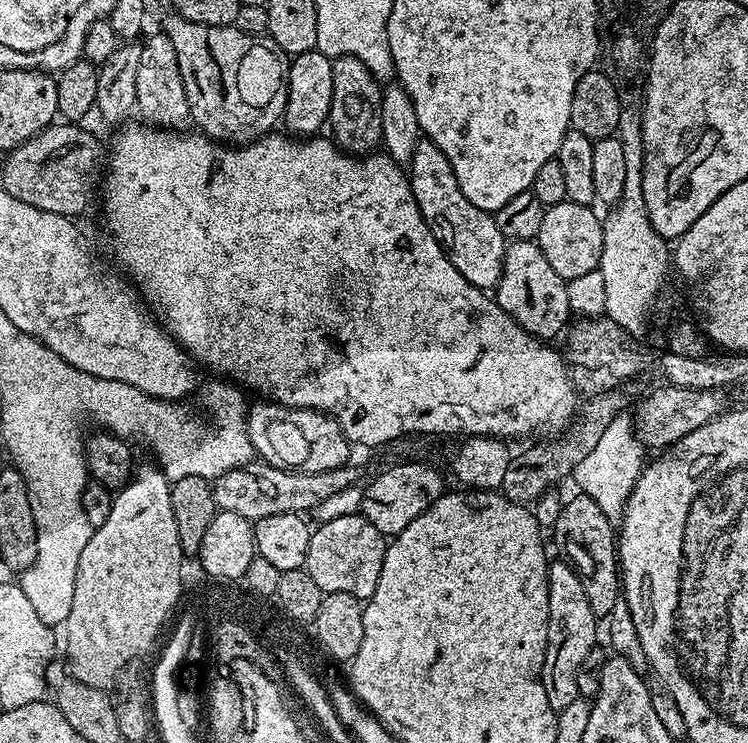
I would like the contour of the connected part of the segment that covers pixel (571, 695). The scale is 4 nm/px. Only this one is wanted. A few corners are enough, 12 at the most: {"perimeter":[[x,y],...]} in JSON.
{"perimeter":[[563,558],[548,565],[542,682],[560,713],[581,699],[578,670],[598,617]]}

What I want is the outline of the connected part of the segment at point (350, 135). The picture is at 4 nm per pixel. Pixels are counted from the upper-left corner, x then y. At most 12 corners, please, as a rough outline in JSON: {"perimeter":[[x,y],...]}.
{"perimeter":[[358,58],[332,60],[337,148],[382,144],[381,81]]}

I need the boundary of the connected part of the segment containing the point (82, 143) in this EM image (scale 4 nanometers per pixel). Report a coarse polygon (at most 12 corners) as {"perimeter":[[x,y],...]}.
{"perimeter":[[53,122],[7,153],[3,188],[77,218],[100,144]]}

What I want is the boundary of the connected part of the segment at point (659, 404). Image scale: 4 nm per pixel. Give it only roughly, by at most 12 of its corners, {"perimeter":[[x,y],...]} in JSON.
{"perimeter":[[669,384],[634,418],[647,449],[671,447],[727,411],[727,393]]}

